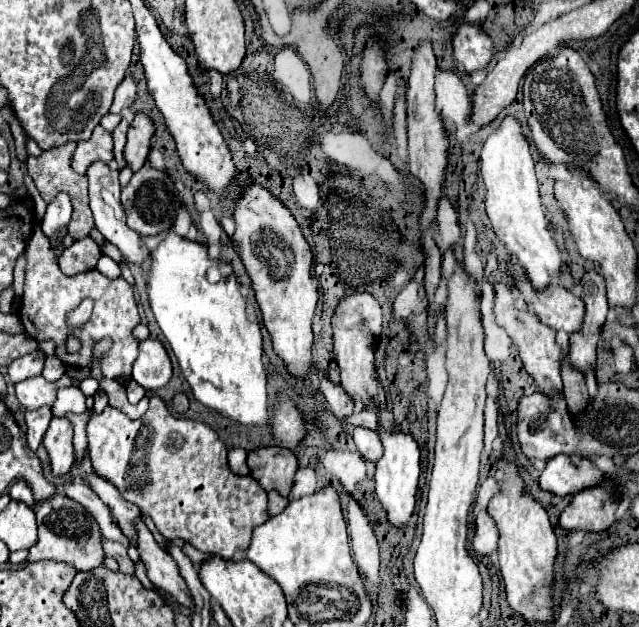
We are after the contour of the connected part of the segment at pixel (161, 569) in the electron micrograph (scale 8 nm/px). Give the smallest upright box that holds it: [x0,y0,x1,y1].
[136,522,194,610]

